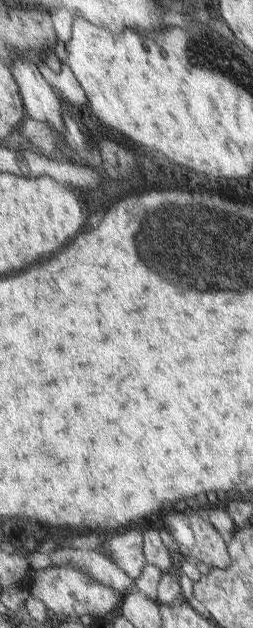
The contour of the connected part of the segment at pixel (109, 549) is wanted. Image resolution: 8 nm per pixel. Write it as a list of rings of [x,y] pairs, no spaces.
[[[126,530],[120,534],[107,534],[99,549],[132,579],[139,578],[149,564],[144,551],[144,532]]]

